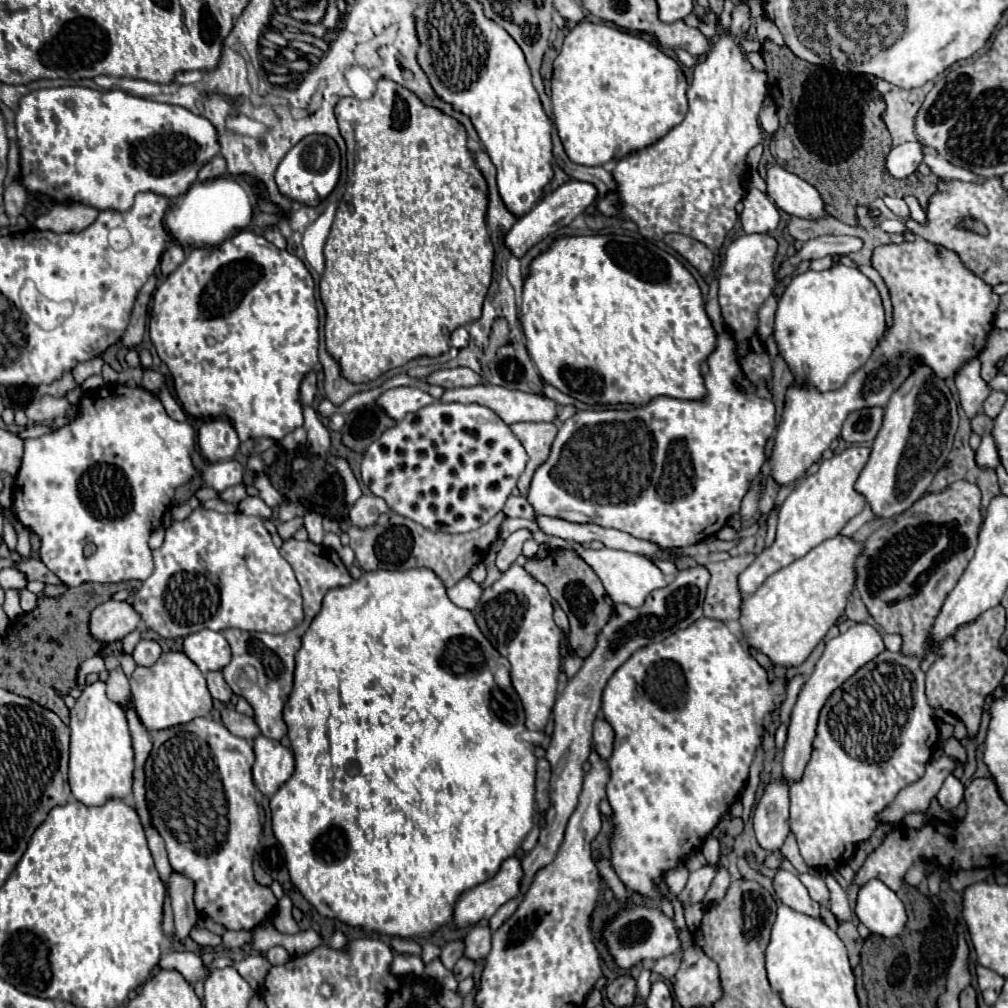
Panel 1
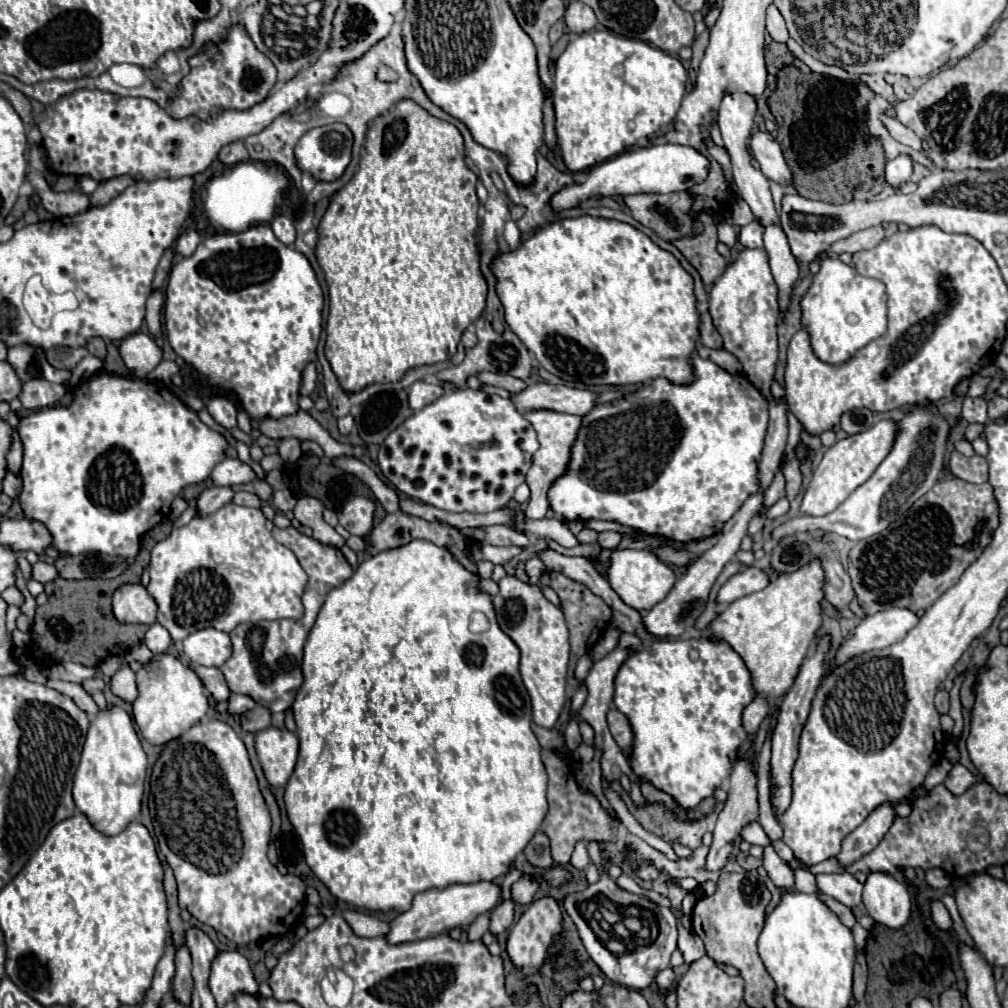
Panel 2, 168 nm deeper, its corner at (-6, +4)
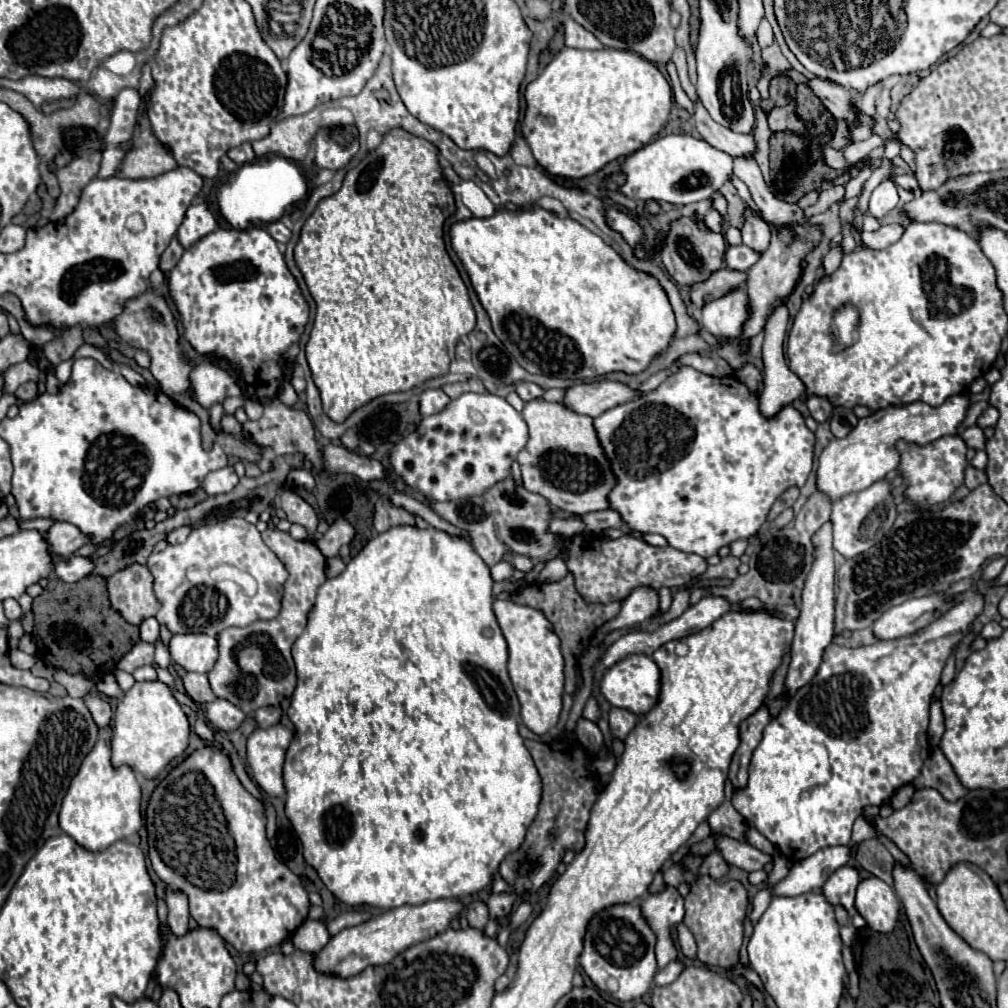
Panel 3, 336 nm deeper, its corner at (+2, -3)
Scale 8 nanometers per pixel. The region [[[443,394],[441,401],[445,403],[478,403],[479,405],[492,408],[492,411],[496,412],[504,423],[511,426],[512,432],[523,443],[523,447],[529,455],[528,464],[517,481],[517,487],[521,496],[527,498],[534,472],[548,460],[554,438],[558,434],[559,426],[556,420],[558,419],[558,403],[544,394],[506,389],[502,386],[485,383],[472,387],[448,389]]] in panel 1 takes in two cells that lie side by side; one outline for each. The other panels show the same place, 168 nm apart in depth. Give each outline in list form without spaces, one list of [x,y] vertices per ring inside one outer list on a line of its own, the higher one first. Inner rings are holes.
[[[483,383],[472,387],[448,389],[443,394],[441,401],[445,403],[478,403],[492,408],[492,411],[496,412],[500,419],[509,426],[519,422],[557,422],[556,419],[558,419],[558,403],[544,394],[535,392],[506,389],[502,386]]]
[[[519,422],[511,428],[529,455],[528,464],[517,481],[521,496],[527,498],[534,472],[548,460],[559,426],[558,422]]]

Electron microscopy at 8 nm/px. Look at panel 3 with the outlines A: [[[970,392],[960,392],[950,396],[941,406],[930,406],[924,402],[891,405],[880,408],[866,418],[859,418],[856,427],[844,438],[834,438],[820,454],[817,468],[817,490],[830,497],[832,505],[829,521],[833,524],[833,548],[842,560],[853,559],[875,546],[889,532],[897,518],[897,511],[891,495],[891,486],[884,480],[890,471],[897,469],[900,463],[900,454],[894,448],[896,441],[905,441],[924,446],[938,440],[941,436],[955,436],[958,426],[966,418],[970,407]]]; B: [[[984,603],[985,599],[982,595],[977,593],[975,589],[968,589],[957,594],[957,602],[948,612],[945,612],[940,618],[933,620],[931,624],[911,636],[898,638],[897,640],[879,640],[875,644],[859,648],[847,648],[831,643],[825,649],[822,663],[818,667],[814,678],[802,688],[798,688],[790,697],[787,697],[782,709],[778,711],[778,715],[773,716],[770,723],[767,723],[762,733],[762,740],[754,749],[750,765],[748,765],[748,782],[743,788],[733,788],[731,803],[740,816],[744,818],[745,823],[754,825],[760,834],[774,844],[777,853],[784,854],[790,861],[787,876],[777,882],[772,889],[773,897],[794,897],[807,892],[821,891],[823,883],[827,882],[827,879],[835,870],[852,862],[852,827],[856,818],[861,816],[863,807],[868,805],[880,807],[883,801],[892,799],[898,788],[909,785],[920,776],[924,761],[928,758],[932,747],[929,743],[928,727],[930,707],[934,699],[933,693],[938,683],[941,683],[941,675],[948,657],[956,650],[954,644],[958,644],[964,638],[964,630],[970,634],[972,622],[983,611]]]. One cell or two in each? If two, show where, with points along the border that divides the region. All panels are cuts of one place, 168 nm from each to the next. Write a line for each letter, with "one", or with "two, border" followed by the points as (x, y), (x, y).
A: two, border (883, 479), (871, 483), (864, 489), (846, 493), (832, 502)
B: two, border (851, 845), (842, 844), (824, 847), (809, 856), (790, 863)

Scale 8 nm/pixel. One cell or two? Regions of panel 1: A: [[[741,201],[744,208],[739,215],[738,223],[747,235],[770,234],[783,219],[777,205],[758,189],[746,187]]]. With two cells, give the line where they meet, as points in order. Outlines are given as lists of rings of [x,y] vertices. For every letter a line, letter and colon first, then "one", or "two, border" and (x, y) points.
A: one

